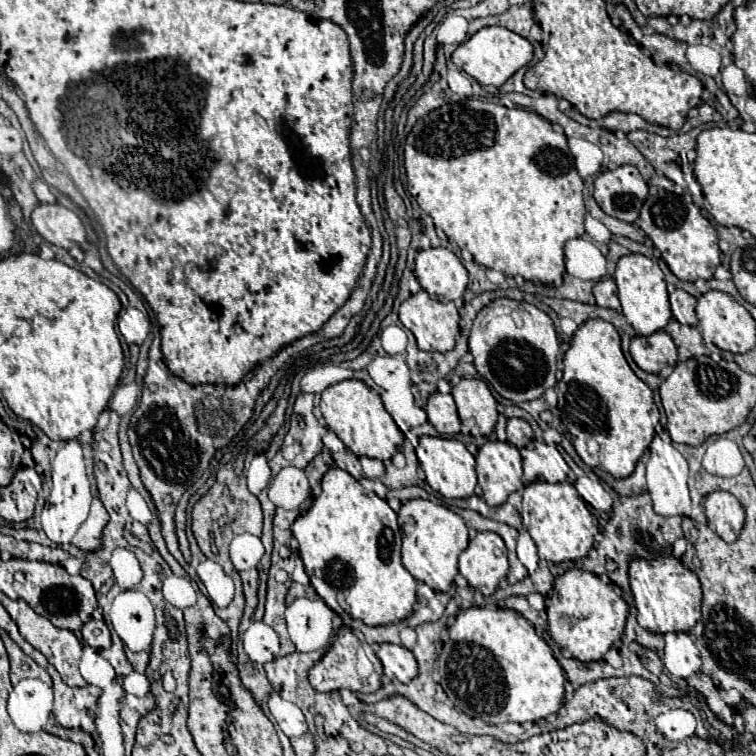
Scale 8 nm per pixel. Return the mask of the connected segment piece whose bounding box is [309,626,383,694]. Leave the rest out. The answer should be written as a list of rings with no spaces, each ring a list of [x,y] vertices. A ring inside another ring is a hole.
[[[343,626],[337,632],[335,642],[327,650],[327,654],[311,668],[309,682],[319,692],[333,690],[353,690],[353,692],[377,692],[381,688],[381,670],[377,670],[375,678],[361,678],[357,672],[357,648],[361,646],[359,638],[351,632],[351,628]]]

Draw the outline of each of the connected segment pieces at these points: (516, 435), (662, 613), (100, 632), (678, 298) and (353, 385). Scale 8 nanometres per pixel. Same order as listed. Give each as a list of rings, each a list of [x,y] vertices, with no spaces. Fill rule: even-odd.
[[[509,418],[507,436],[509,436],[509,444],[513,444],[515,448],[523,448],[523,446],[527,446],[531,442],[533,430],[531,430],[531,426],[525,420]]]
[[[661,556],[657,560],[633,560],[629,566],[631,592],[635,596],[637,622],[651,634],[689,632],[701,618],[701,584],[693,570],[687,570],[677,558]]]
[[[89,620],[85,626],[83,626],[83,640],[95,648],[95,650],[103,650],[103,648],[109,648],[111,646],[111,634],[109,634],[109,628],[103,620]]]
[[[675,288],[671,290],[669,294],[671,298],[671,310],[673,310],[673,318],[681,324],[687,324],[687,326],[697,326],[697,314],[695,314],[695,304],[697,300],[687,294],[685,290],[681,288]]]
[[[343,380],[325,388],[319,398],[319,408],[327,422],[327,428],[333,430],[355,456],[391,460],[405,442],[403,432],[397,428],[393,418],[389,418],[381,396],[377,392],[371,392],[361,380]]]

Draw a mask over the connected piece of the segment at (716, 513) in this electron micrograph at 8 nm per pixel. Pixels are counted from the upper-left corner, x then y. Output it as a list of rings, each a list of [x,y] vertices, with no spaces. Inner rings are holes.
[[[723,490],[711,492],[705,498],[705,516],[709,526],[725,542],[735,542],[739,538],[745,522],[745,510],[733,494]]]

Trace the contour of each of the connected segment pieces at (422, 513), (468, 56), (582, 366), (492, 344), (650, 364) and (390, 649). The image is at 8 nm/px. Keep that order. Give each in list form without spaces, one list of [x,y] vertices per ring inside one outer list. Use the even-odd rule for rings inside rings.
[[[409,500],[399,510],[399,524],[403,528],[403,566],[415,580],[425,582],[437,592],[447,592],[459,574],[457,558],[461,550],[469,546],[469,534],[463,518],[429,500]]]
[[[487,26],[481,28],[479,32],[475,32],[469,40],[465,40],[463,44],[457,46],[457,50],[453,52],[453,62],[459,70],[467,72],[471,78],[475,78],[481,86],[501,86],[505,84],[505,80],[509,80],[519,68],[523,68],[525,64],[529,64],[529,60],[533,58],[533,48],[531,44],[521,38],[519,34],[507,30],[507,28],[499,28],[499,26]]]
[[[601,318],[597,320],[587,320],[585,324],[579,326],[577,334],[571,340],[569,350],[565,352],[563,358],[563,380],[559,382],[557,394],[559,394],[559,414],[561,422],[567,428],[567,432],[573,438],[573,446],[581,460],[591,466],[609,472],[613,478],[627,478],[633,474],[637,460],[643,456],[643,452],[649,448],[649,442],[655,436],[655,420],[659,418],[659,410],[653,402],[653,392],[651,388],[635,376],[635,372],[629,368],[623,352],[621,352],[621,340],[619,332],[611,322],[605,322]],[[589,438],[595,438],[599,444],[597,454],[587,452],[587,442]]]
[[[509,298],[493,300],[473,320],[469,334],[469,350],[475,358],[477,372],[507,400],[519,404],[537,400],[547,388],[555,386],[559,340],[553,320],[527,302]]]
[[[659,330],[651,336],[635,336],[629,346],[631,358],[643,372],[659,374],[665,366],[675,366],[677,348],[667,332]]]
[[[379,644],[375,648],[379,660],[383,662],[385,674],[391,680],[397,680],[401,684],[409,684],[417,674],[419,674],[419,666],[417,660],[413,656],[411,650],[407,650],[405,646],[399,644]]]

